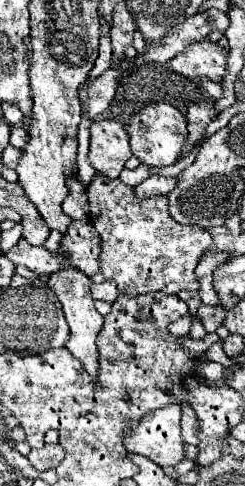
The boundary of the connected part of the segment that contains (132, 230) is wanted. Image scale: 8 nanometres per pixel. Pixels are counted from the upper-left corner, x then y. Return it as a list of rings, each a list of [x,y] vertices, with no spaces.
[[[96,174],[88,186],[90,202],[90,220],[100,234],[100,272],[106,280],[114,280],[120,294],[140,296],[144,292],[162,290],[166,294],[178,294],[180,290],[198,290],[198,280],[194,268],[198,266],[200,256],[214,246],[212,236],[200,226],[182,226],[168,214],[168,198],[158,196],[150,200],[138,200],[132,192],[132,186],[126,186],[122,180],[110,180]]]

